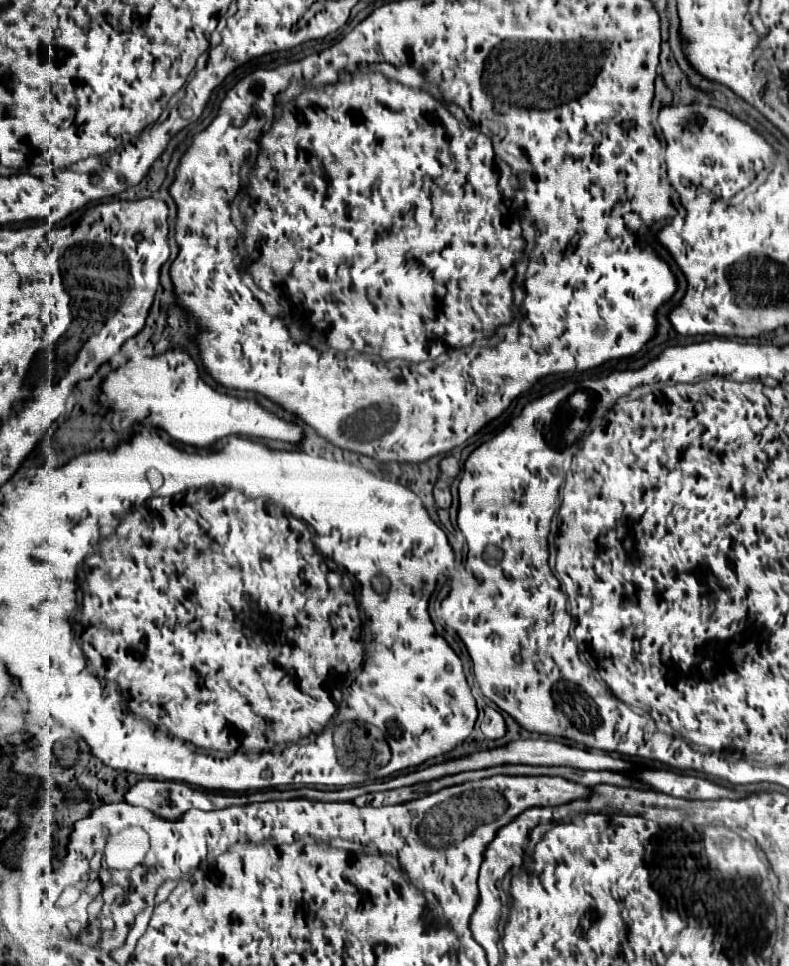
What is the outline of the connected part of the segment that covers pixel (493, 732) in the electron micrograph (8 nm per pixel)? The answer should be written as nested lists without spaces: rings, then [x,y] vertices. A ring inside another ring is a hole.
[[[485,707],[485,717],[481,723],[481,731],[487,739],[501,739],[507,733],[503,715],[499,711],[495,711],[493,707]]]

